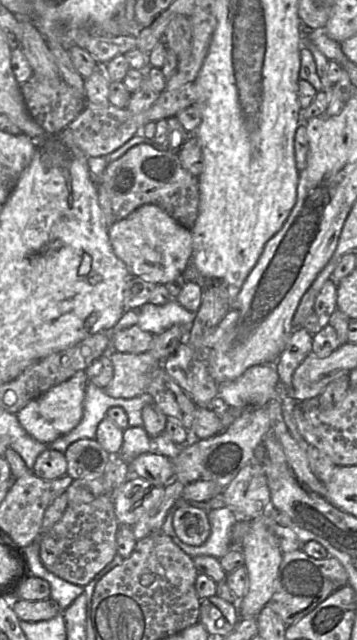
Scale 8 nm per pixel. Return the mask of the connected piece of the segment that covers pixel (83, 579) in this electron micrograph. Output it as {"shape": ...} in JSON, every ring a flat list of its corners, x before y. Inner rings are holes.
{"shape":[[104,494,90,503,68,504,62,518,39,536,40,559,49,572,85,587,117,554,119,525,113,502]]}

